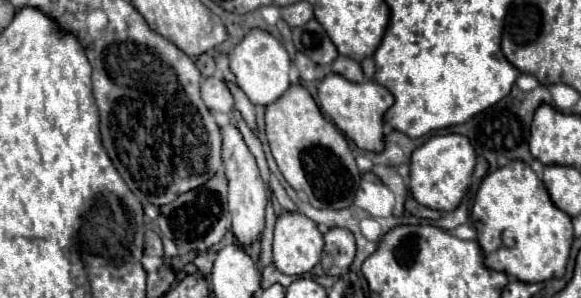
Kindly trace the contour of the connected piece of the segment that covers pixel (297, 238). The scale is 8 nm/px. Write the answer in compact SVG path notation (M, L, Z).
M282 212L276 218L276 226L274 226L274 266L290 276L302 276L308 274L322 256L322 248L324 248L324 238L322 232L318 230L316 222L312 222L308 216L300 214L300 212Z

